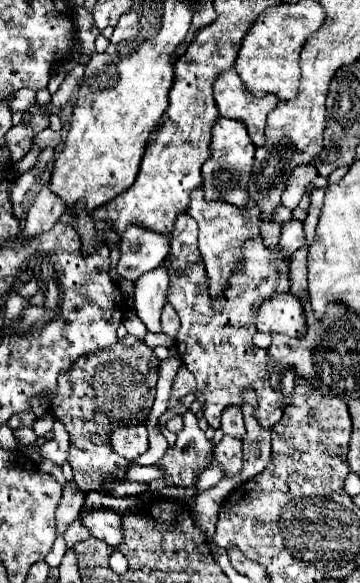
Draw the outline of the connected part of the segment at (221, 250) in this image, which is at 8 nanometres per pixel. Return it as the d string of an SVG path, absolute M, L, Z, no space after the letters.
M199 188L197 192L193 192L193 200L189 204L187 214L193 216L195 222L199 224L199 252L209 276L209 296L219 298L229 288L229 278L233 276L235 266L243 262L241 256L243 244L259 236L259 224L261 224L259 208L253 202L245 208L233 208L231 204L221 204L221 202L209 204L201 196L201 188Z

